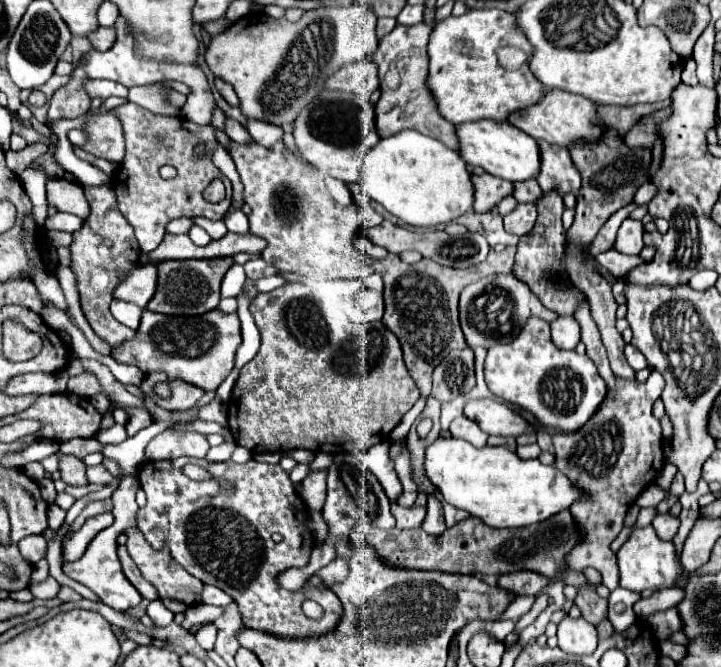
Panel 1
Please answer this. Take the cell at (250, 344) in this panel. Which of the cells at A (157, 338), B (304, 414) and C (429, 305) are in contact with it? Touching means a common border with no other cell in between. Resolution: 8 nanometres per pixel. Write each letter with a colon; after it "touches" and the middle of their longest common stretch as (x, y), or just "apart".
A: touches (240, 341)
B: touches (259, 335)
C: apart

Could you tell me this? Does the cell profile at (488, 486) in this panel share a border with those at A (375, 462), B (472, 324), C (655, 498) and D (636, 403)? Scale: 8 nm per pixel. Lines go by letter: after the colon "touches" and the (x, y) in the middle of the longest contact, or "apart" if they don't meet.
A: apart
B: apart
C: apart
D: touches (574, 482)

